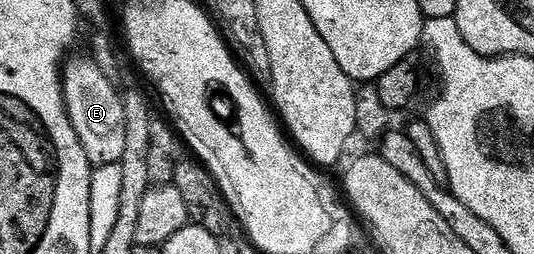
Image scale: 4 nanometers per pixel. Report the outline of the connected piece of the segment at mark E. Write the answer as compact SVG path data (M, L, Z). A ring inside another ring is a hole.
M79 56L63 65L63 97L73 130L95 168L119 163L125 154L125 106L112 77L97 66L94 59Z

